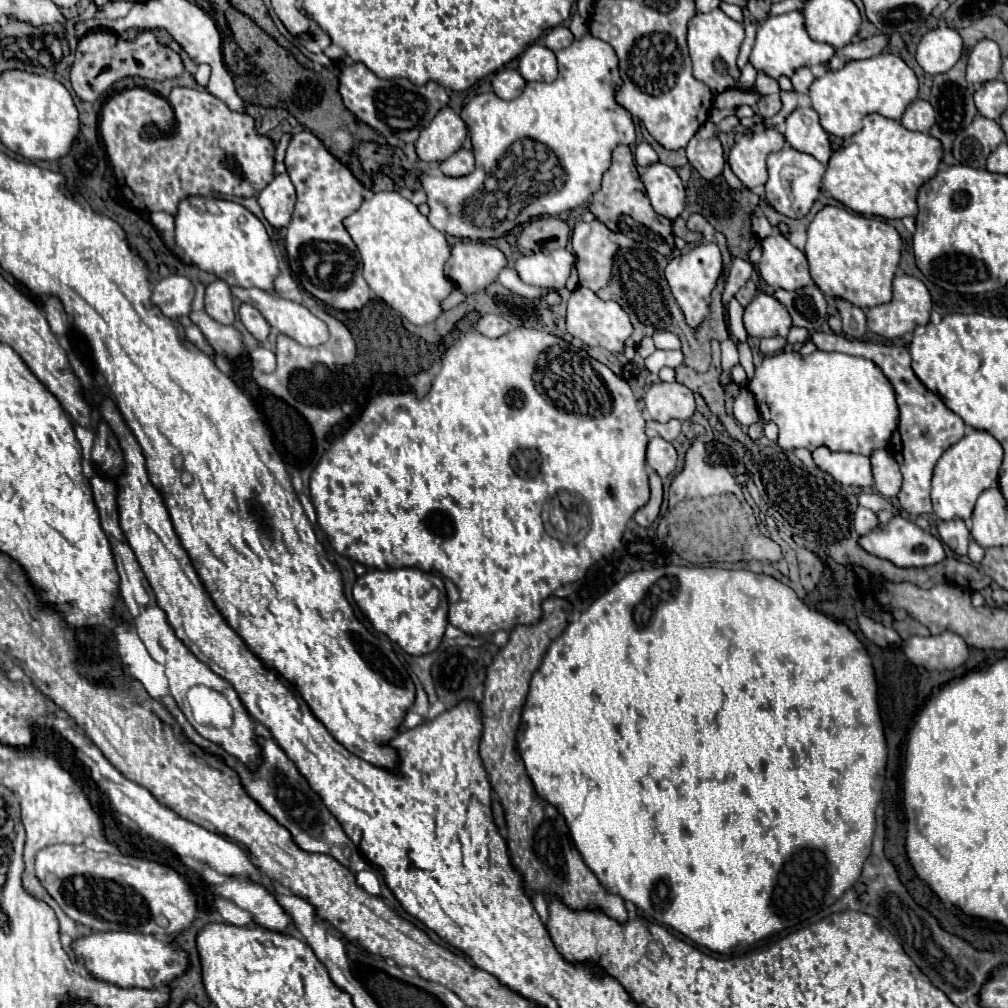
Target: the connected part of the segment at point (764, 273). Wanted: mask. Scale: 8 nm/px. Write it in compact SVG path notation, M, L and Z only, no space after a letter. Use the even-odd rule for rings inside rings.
M773 232L767 238L761 238L761 260L759 274L771 288L797 290L811 282L807 258L797 250L783 234Z

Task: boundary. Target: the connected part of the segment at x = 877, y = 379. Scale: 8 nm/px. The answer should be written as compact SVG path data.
M815 350L809 356L801 356L797 352L781 352L765 358L755 368L755 376L749 380L747 388L753 392L761 414L779 426L777 442L783 450L793 450L799 446L813 450L825 444L831 450L847 450L869 456L873 448L887 446L891 432L897 426L899 410L895 402L895 390L881 368L865 358L821 350Z

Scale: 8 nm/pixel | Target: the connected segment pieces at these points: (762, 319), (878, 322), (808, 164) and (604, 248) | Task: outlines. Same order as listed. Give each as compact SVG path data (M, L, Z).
M759 294L743 310L743 326L749 336L769 338L769 336L787 336L791 328L791 318L787 310L769 294Z
M899 274L893 278L893 300L881 306L873 306L867 310L867 326L871 332L883 336L883 338L901 338L915 330L917 324L927 324L931 318L931 294L927 286L917 280L915 276Z
M785 146L783 150L773 152L767 158L767 170L769 170L769 180L765 184L767 204L773 206L779 214L783 214L787 218L803 218L819 196L821 176L825 172L825 166L821 162L817 162L813 156L803 154L791 146Z
M593 220L591 224L587 222L577 222L577 226L573 228L573 252L577 256L577 270L579 270L579 284L585 288L591 288L593 292L597 292L599 288L603 288L609 278L611 278L611 260L613 254L617 252L617 244L613 244L609 240L609 228L605 224L601 224L599 220Z

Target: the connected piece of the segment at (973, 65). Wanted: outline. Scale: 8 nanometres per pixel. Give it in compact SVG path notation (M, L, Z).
M979 40L975 48L969 52L967 60L967 80L971 84L983 84L995 80L1001 72L1001 52L997 42Z

